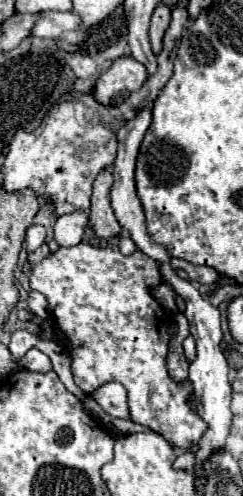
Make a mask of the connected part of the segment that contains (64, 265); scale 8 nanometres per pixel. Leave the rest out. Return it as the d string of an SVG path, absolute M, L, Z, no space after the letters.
M112 238L108 248L94 248L90 244L76 244L72 248L58 248L38 266L32 268L30 288L44 294L52 314L68 340L68 354L72 358L74 382L86 392L92 394L106 382L120 382L128 390L130 420L150 428L160 434L176 450L196 452L200 436L208 430L208 424L200 420L198 412L190 406L192 384L190 380L176 382L166 368L166 356L170 350L170 318L152 298L150 288L158 286L162 276L152 258L136 250L132 256L124 256L118 250L118 238Z

